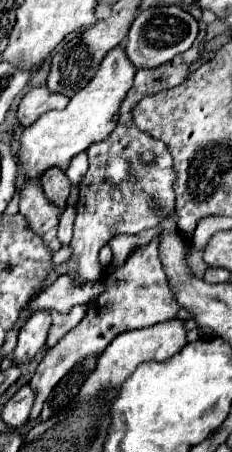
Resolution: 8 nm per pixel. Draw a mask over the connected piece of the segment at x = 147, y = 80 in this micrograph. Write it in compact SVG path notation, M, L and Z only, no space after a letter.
M171 61L171 63L165 63L157 69L139 69L135 73L135 83L133 87L129 89L123 105L121 105L121 117L119 121L121 123L121 129L127 129L127 123L131 121L131 107L137 105L137 101L141 97L147 97L151 93L159 93L163 89L171 89L171 87L177 87L181 85L189 75L189 65L185 65L183 61Z

